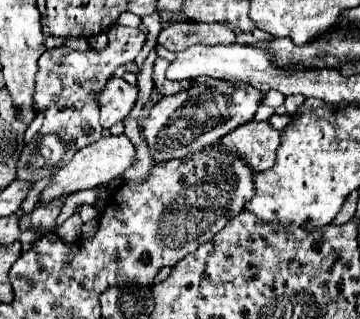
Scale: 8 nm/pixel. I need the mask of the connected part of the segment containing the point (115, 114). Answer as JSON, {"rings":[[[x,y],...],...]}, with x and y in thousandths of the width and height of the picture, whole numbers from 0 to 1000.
{"rings":[[[306,245],[300,263],[272,295],[283,401],[306,408],[317,389],[339,382],[372,339],[378,307],[383,307],[378,270],[361,270],[344,245]]]}

